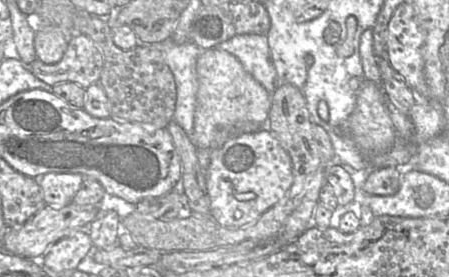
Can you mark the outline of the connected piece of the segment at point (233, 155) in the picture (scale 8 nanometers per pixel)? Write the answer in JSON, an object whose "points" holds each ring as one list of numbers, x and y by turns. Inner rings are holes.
{"points":[[267,128,240,134,219,149,212,150,205,178,211,217,219,225,231,229,243,229,249,225,257,228,256,235,234,240,234,245,276,236,278,221,286,218,294,205,292,197,284,211,264,212,286,194,293,179,290,156]]}

